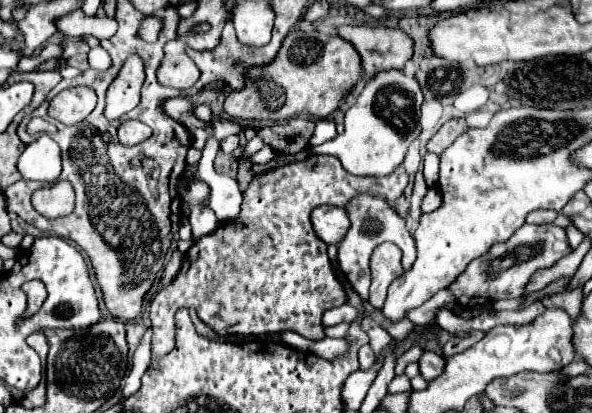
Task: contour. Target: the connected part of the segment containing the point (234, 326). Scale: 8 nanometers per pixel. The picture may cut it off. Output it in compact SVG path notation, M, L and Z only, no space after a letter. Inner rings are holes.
M309 156L303 162L291 164L289 168L279 168L257 176L241 204L241 214L237 220L219 222L219 228L195 242L189 252L183 256L183 266L175 280L161 288L161 292L151 302L151 324L153 324L153 342L151 354L165 356L173 346L175 334L175 312L177 308L195 308L199 318L213 328L215 334L241 334L241 336L259 336L259 334L279 334L285 330L297 332L303 338L319 340L321 338L321 320L317 320L317 306L335 308L347 302L347 294L343 285L337 282L331 270L331 262L327 258L327 244L317 238L309 214L313 208L323 205L345 207L345 204L361 192L371 196L381 196L387 202L395 202L407 186L407 174L403 166L399 166L391 176L351 176L343 170L335 156Z

